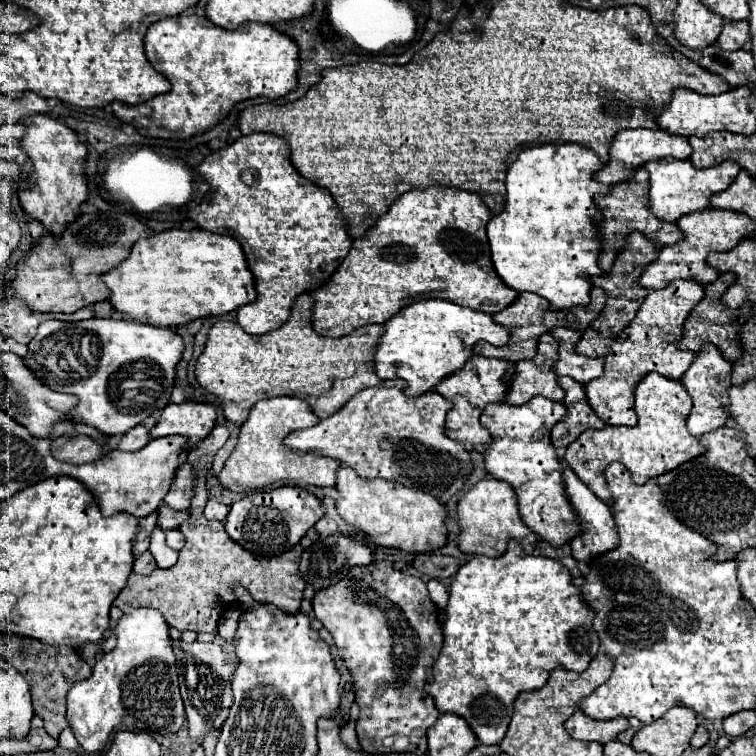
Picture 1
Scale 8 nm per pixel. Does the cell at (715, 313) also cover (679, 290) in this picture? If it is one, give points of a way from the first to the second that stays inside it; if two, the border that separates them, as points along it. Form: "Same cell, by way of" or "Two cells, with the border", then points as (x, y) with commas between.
Two cells, with the border (696, 352), (681, 350), (676, 343), (682, 338), (683, 326), (690, 311), (703, 299), (703, 286)

